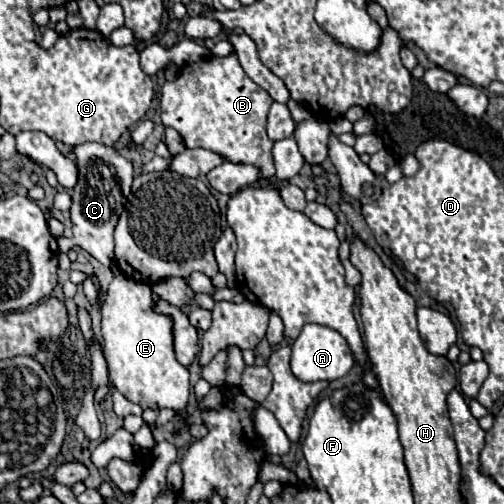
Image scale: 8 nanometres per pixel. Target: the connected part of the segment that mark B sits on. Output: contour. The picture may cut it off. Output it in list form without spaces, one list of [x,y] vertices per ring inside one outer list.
[[[231,52],[225,58],[211,56],[201,62],[195,62],[185,70],[185,74],[181,78],[177,78],[175,82],[165,82],[165,86],[161,90],[161,122],[163,122],[163,126],[175,128],[181,134],[187,148],[205,148],[205,150],[219,154],[221,158],[225,158],[229,162],[253,164],[253,166],[261,168],[259,182],[265,182],[275,176],[273,156],[271,156],[273,142],[267,138],[267,132],[265,132],[267,112],[269,112],[271,102],[273,102],[271,96],[243,72],[243,68],[237,60],[237,54]]]

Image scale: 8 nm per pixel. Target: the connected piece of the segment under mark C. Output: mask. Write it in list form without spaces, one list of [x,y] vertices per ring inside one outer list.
[[[85,142],[75,146],[75,162],[77,162],[77,184],[73,188],[73,204],[71,204],[71,224],[73,224],[73,244],[87,250],[93,258],[97,258],[105,266],[115,266],[115,242],[113,242],[113,230],[115,224],[125,208],[125,194],[123,190],[129,190],[133,182],[133,164],[123,158],[113,146],[107,144],[97,144],[97,142]]]

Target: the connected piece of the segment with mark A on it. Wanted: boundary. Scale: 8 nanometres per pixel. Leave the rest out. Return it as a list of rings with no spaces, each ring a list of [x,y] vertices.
[[[307,324],[299,338],[293,342],[291,346],[293,354],[291,354],[291,372],[297,380],[301,382],[317,382],[317,380],[337,380],[337,378],[343,378],[355,364],[355,358],[353,358],[353,352],[349,350],[345,338],[327,328],[327,326],[319,326],[319,324]]]

